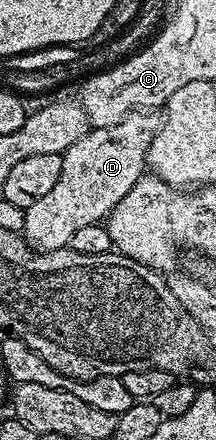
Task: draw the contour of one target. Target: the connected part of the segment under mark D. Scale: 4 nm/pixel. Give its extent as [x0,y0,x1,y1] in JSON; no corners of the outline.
[22,110,160,252]

